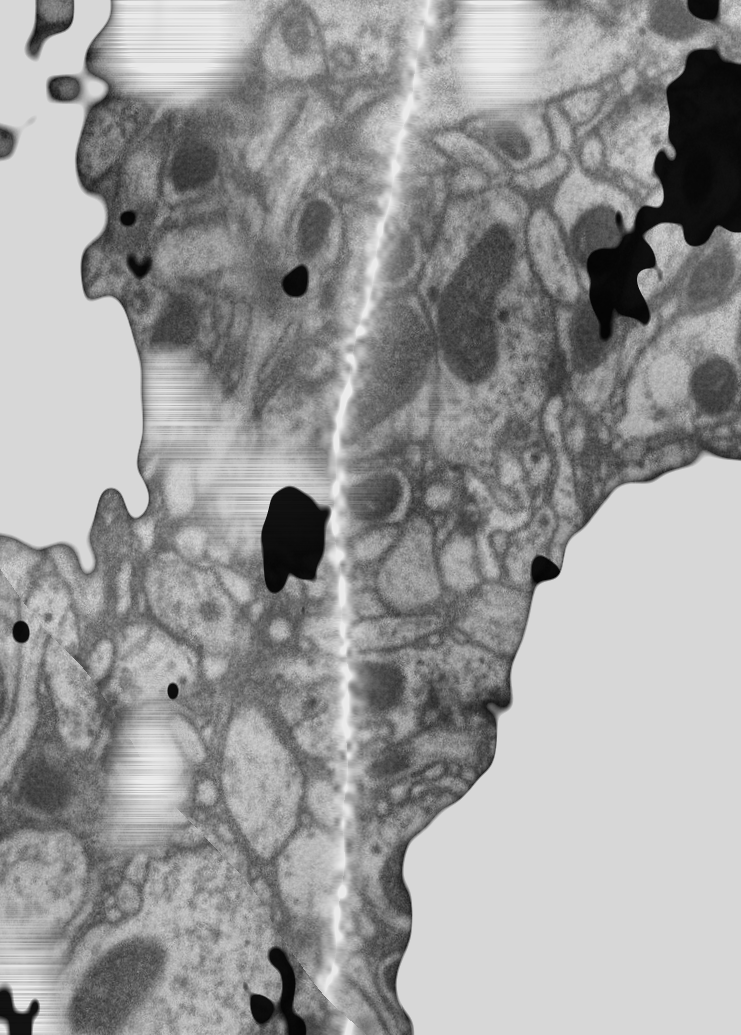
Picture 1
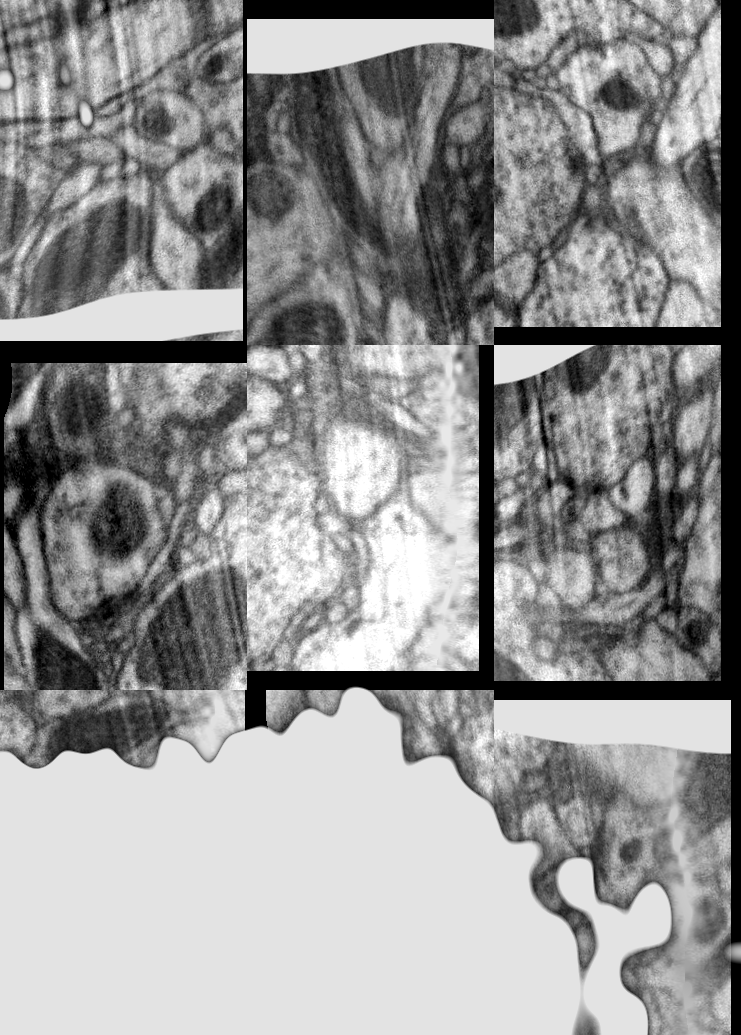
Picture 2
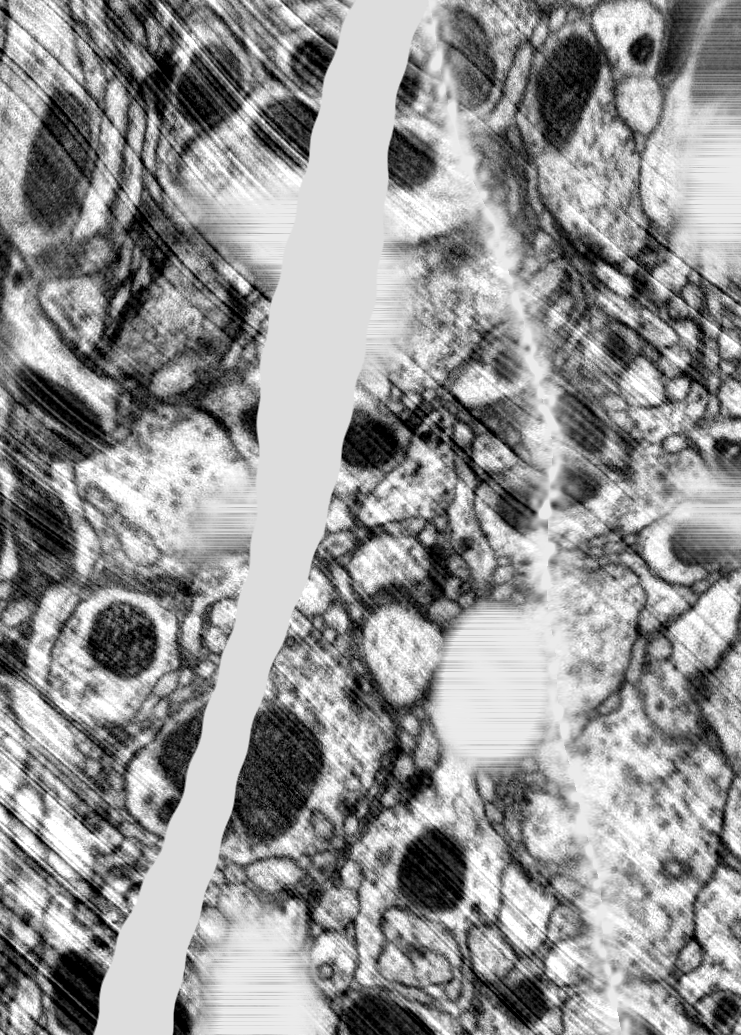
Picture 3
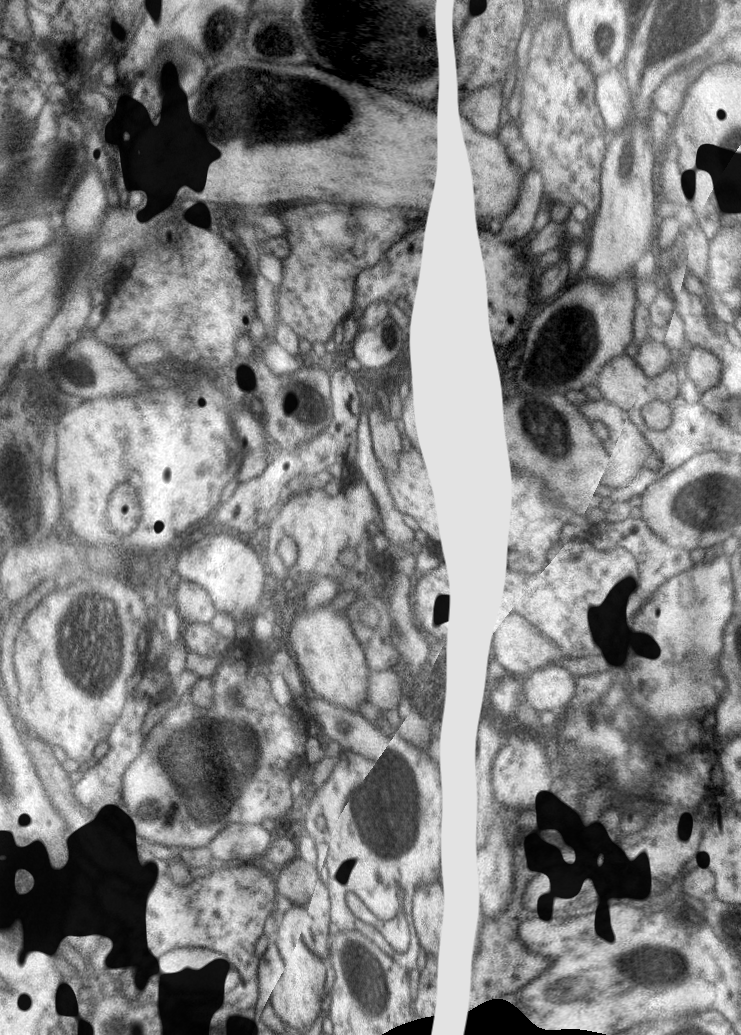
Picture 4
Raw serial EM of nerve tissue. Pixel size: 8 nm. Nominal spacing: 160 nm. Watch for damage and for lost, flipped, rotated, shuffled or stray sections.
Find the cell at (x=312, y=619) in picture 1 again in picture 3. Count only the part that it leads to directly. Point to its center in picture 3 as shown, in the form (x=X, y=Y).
(x=491, y=457)

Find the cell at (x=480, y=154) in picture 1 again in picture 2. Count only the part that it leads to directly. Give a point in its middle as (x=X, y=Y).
(x=154, y=157)

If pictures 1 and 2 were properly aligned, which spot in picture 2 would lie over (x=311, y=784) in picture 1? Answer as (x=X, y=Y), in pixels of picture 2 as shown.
(x=411, y=441)

